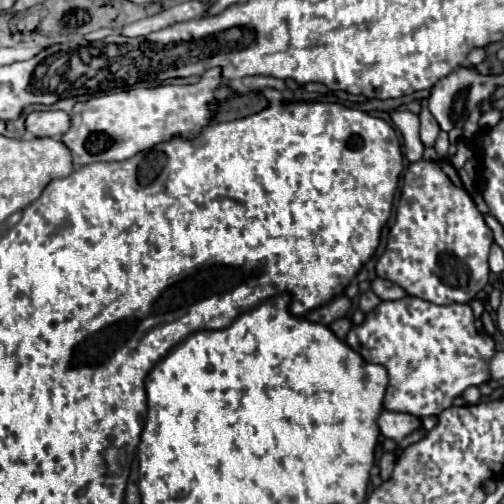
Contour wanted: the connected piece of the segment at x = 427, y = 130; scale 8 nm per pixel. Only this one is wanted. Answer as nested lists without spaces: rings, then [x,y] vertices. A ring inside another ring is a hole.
[[[422,99],[422,111],[420,111],[420,139],[422,143],[428,147],[428,145],[434,145],[438,133],[440,133],[440,127],[436,125],[436,119],[432,117],[432,113],[428,113],[428,99]]]

